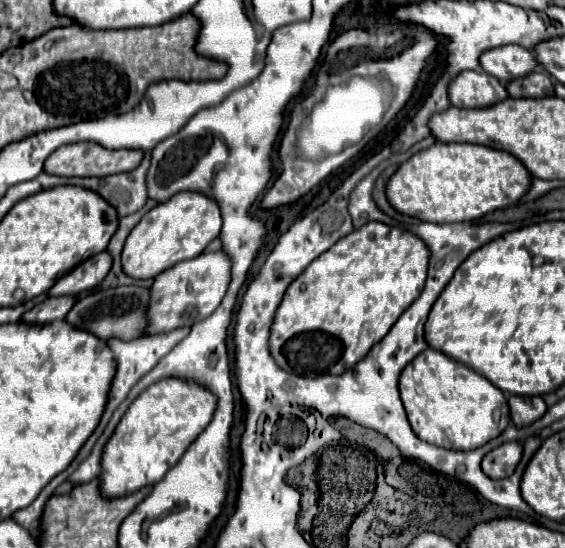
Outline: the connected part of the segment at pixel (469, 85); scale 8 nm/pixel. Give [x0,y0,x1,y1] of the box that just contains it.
[448,71,508,109]

